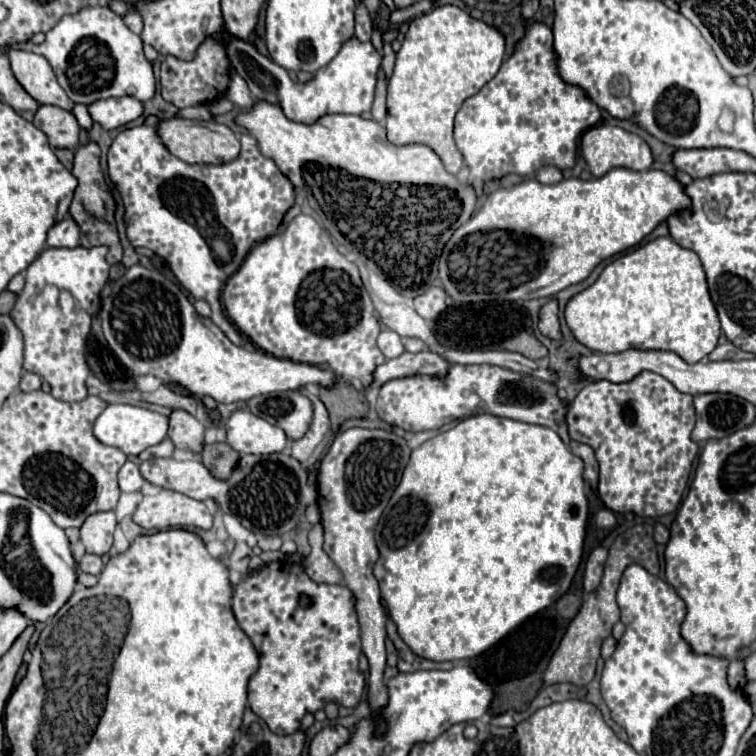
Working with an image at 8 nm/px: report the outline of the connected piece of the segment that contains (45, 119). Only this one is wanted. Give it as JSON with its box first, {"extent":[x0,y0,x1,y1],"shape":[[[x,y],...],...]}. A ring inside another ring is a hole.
{"extent":[33,104,79,148],"shape":[[[43,104],[39,106],[33,124],[43,130],[53,148],[77,148],[79,146],[79,124],[71,110]]]}

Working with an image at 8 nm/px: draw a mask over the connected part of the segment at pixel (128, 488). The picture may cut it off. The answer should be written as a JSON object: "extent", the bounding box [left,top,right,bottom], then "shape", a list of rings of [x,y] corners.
{"extent":[117,460,145,492],"shape":[[[129,460],[119,468],[117,480],[119,480],[119,490],[121,492],[139,492],[141,486],[145,484],[145,480],[139,476],[137,464],[133,464]]]}

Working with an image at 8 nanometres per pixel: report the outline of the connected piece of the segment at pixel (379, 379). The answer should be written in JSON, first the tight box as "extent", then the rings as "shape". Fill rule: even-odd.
{"extent":[371,352,449,388],"shape":[[[403,352],[399,358],[387,360],[375,370],[375,380],[371,388],[379,388],[387,380],[413,376],[413,374],[427,374],[427,376],[443,376],[449,370],[449,362],[443,360],[439,354],[433,352]]]}

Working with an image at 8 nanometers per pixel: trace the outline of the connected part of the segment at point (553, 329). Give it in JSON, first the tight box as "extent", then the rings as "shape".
{"extent":[539,300,561,340],"shape":[[[549,300],[541,308],[541,318],[539,318],[539,330],[555,340],[561,340],[561,330],[559,330],[559,320],[557,320],[557,302]]]}

